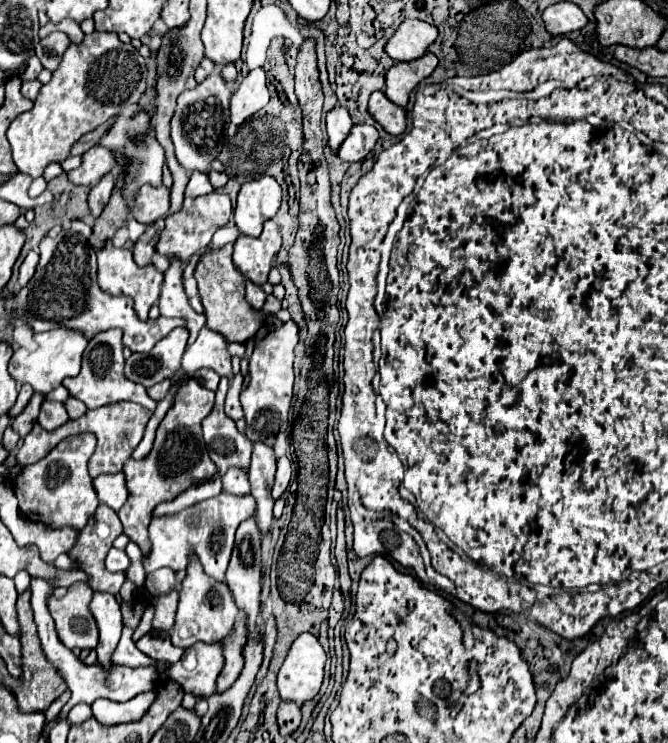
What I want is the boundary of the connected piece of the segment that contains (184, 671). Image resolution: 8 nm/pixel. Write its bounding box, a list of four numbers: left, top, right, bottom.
[160,643,224,697]

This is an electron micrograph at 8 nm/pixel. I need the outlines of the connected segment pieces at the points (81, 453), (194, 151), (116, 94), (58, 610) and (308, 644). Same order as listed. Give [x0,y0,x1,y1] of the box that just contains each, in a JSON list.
[[12,433,98,531],[172,69,232,173],[8,33,148,177],[48,583,98,649],[278,633,326,703]]

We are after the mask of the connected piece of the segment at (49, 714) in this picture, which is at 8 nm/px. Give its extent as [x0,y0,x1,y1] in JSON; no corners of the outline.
[45,689,71,724]

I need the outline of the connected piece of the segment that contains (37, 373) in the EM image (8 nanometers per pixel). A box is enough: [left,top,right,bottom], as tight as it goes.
[8,329,88,393]

